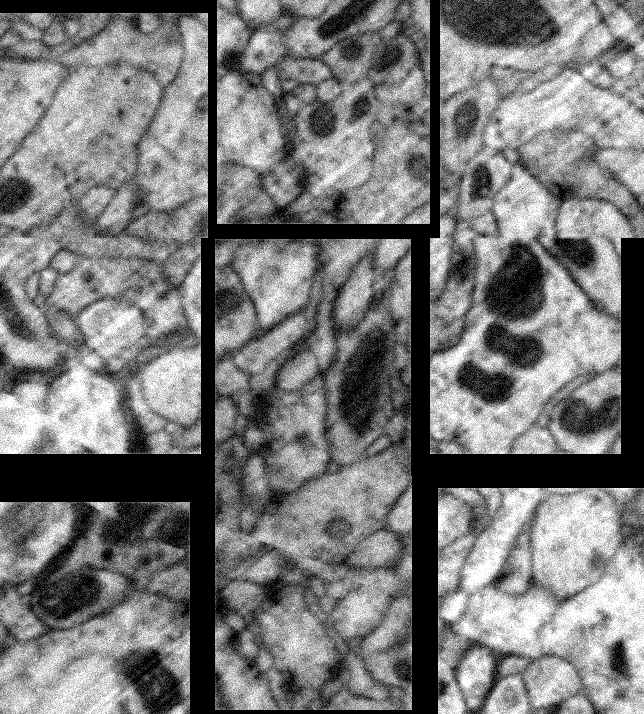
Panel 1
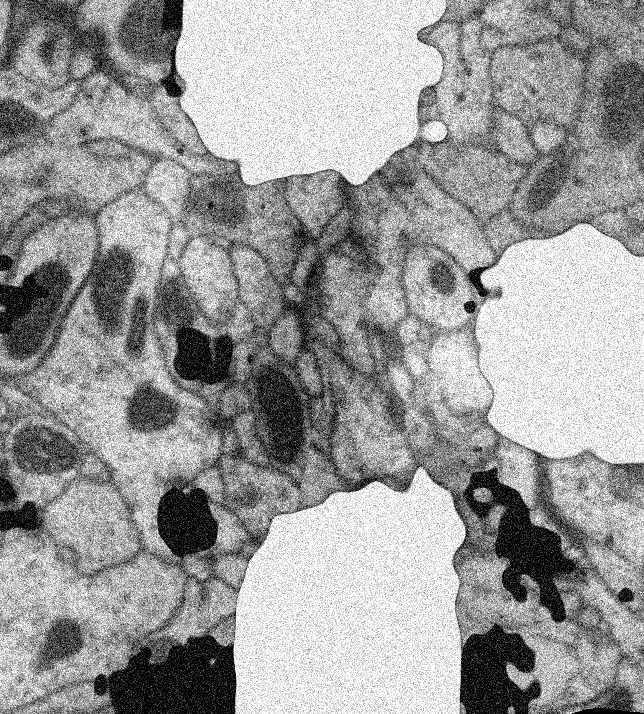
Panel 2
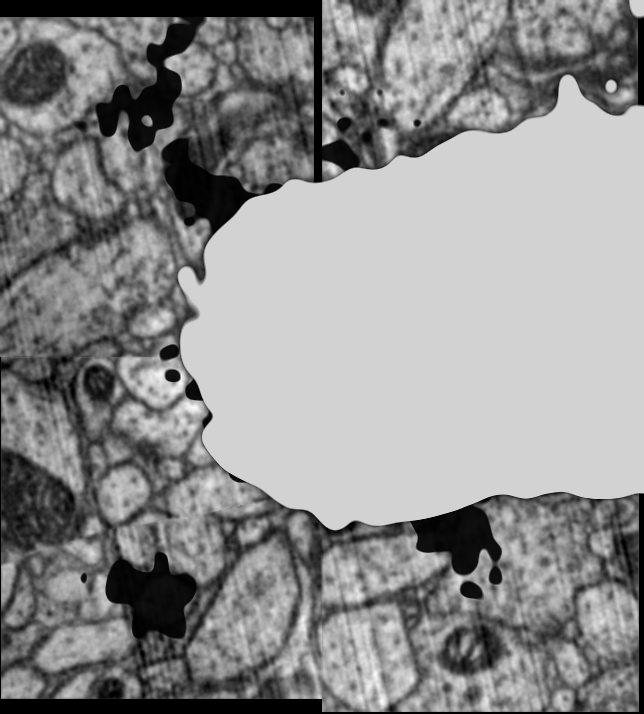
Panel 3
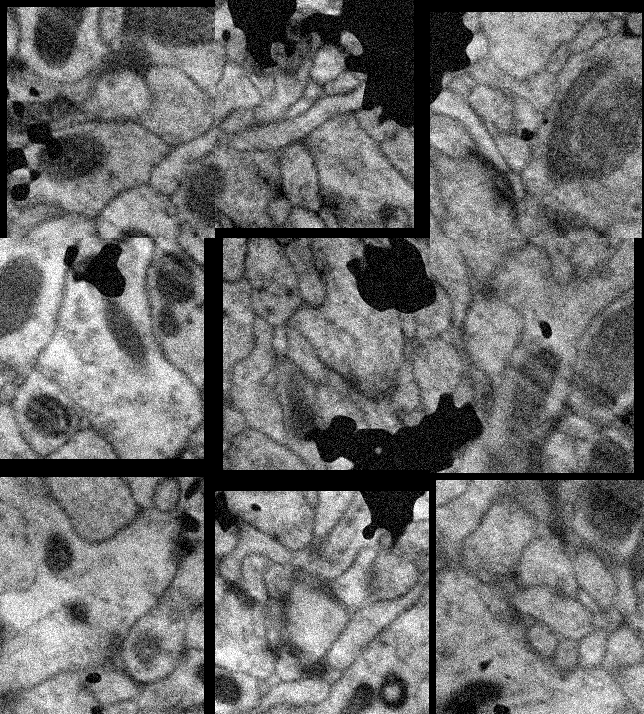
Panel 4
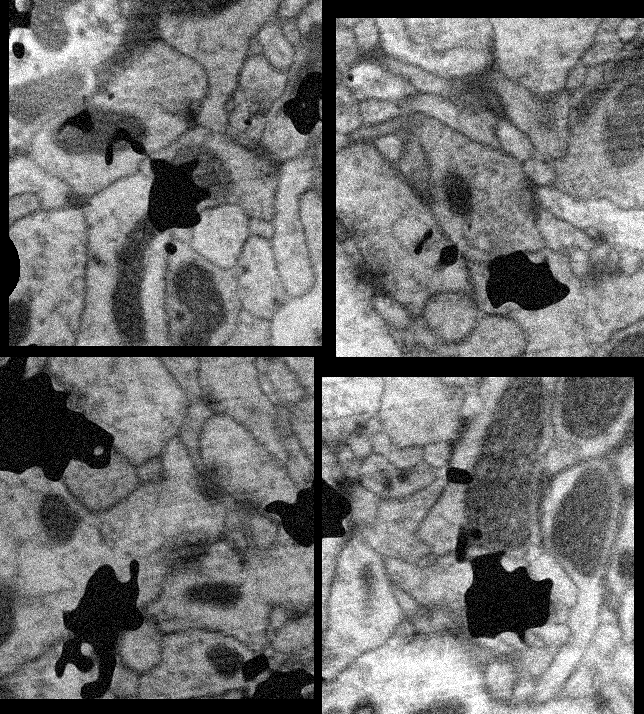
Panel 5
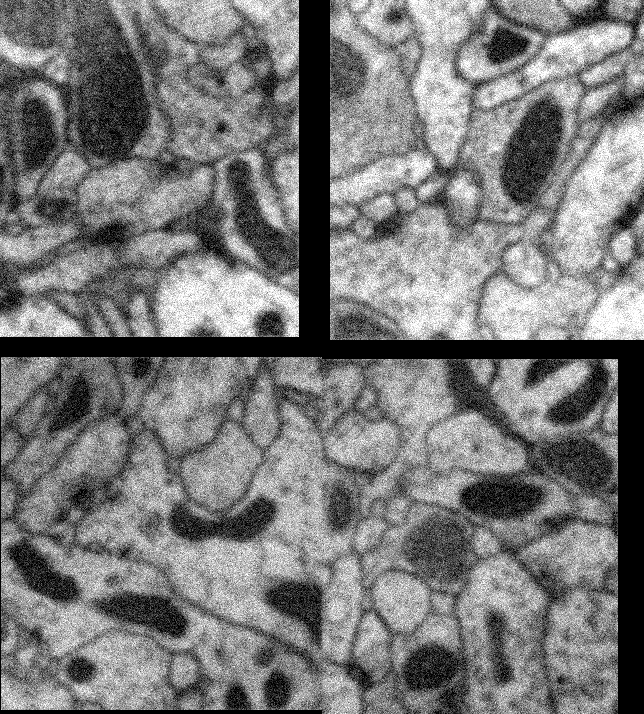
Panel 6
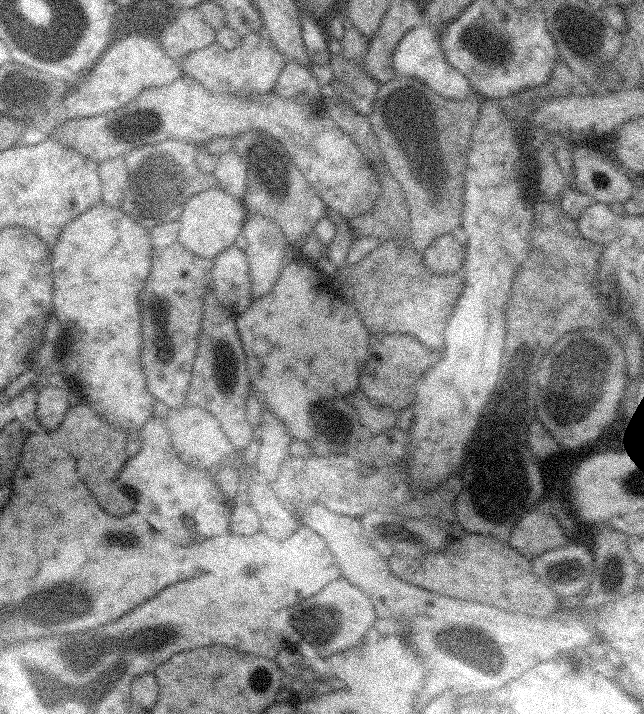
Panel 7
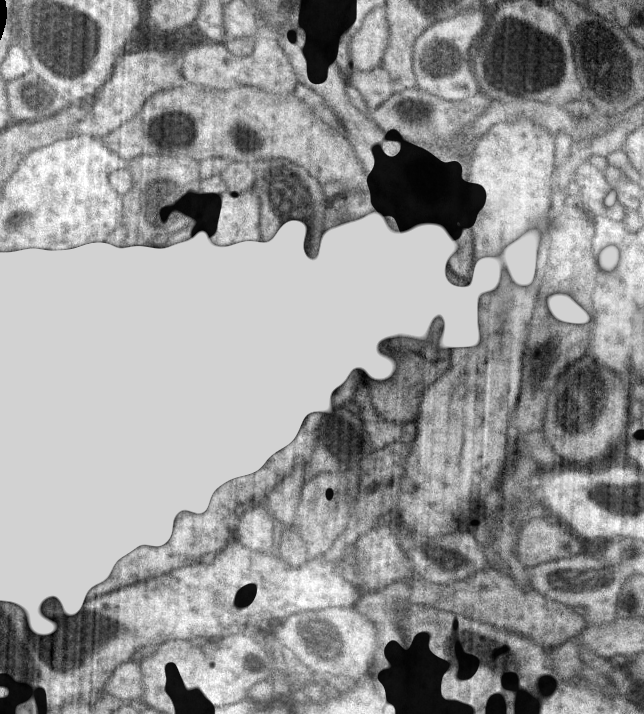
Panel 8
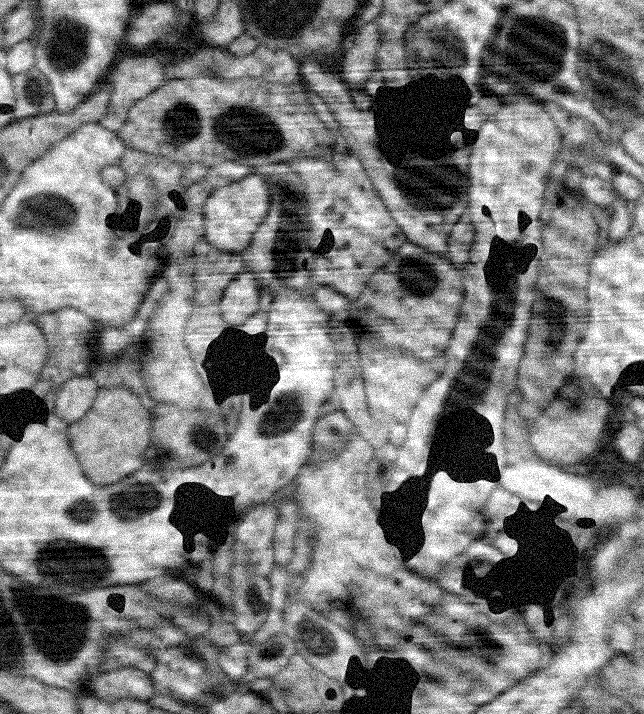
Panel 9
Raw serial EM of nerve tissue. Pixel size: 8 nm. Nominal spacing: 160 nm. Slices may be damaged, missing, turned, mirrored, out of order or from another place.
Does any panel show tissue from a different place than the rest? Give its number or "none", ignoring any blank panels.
3

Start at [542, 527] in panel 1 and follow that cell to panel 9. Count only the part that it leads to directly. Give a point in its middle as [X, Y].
[111, 442]

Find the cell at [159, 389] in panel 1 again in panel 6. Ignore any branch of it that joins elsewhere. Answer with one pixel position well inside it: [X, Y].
[197, 7]

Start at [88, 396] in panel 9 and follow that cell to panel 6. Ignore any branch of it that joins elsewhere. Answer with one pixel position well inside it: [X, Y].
[261, 421]

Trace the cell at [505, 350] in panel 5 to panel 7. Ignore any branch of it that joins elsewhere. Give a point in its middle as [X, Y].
[394, 294]

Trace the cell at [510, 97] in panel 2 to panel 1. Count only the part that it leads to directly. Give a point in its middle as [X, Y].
[89, 137]

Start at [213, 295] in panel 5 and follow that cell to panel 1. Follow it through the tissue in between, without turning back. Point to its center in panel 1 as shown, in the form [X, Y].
[434, 326]

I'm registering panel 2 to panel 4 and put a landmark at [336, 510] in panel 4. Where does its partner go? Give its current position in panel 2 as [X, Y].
[346, 476]

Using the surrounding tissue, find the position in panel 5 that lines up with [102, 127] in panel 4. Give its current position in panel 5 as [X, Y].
[105, 109]

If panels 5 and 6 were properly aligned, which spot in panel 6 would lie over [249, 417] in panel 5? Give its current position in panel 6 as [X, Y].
[64, 428]

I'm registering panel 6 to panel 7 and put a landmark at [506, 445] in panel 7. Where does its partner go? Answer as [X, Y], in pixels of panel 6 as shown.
[100, 79]

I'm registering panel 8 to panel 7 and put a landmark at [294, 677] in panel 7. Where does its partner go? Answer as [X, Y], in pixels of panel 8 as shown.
[280, 665]

